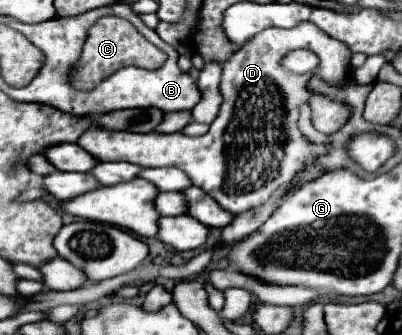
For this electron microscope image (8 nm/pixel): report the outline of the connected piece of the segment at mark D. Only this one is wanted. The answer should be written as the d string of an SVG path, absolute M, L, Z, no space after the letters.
M301 22L291 30L283 30L283 28L265 28L259 34L255 34L251 40L247 40L237 52L233 52L233 56L229 60L223 62L223 76L221 76L221 96L223 102L219 106L219 114L213 120L211 128L207 134L197 136L197 138L189 138L181 132L173 132L173 134L157 134L157 132L149 132L149 134L133 134L133 132L109 132L109 130L97 130L97 124L93 124L79 140L77 144L87 150L93 158L97 158L99 162L131 162L143 168L159 168L159 166L177 166L179 170L183 170L193 186L199 186L201 190L205 190L207 194L211 194L211 198L227 212L231 214L241 214L245 210L257 208L261 204L267 202L267 198L281 186L285 186L305 164L307 158L317 158L321 154L327 154L329 148L327 146L315 146L309 144L309 140L305 140L305 136L299 134L297 128L297 116L299 116L299 104L303 102L301 90L303 90L303 82L307 82L311 78L311 74L289 74L285 70L281 70L281 58L289 52L289 50L297 50L297 48L309 48L311 52L315 52L319 56L319 68L317 74L335 84L335 82L343 82L349 76L349 60L351 60L351 52L347 50L347 46L335 38L329 38L325 32L317 30L317 26L313 22Z

